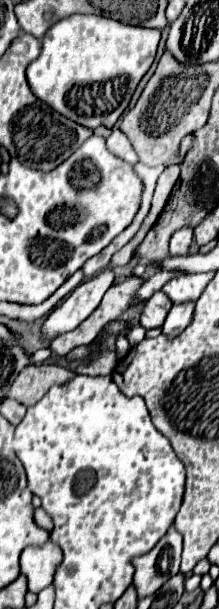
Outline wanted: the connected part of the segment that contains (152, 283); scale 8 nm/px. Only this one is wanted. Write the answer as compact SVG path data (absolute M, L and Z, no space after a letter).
M160 270L160 272L156 272L152 278L148 278L144 284L142 284L142 288L138 290L138 294L136 294L136 298L138 298L138 302L144 302L144 300L148 300L154 292L158 292L168 280L172 280L172 276L180 276L180 274L184 274L184 272L168 272L168 270Z

